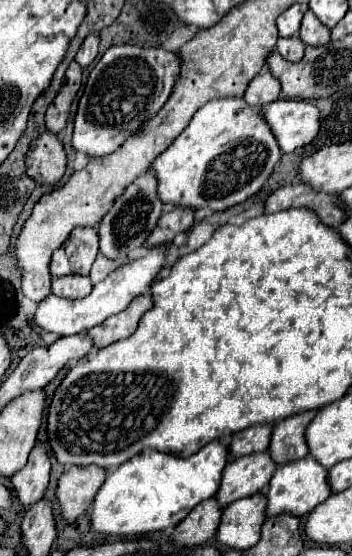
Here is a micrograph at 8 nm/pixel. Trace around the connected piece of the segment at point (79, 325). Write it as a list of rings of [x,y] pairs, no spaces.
[[[167,244],[165,246],[157,246],[157,248],[149,248],[149,252],[143,258],[131,260],[127,264],[121,264],[117,270],[113,270],[105,280],[97,282],[91,290],[89,296],[79,298],[79,300],[67,300],[67,298],[59,298],[55,294],[51,294],[49,298],[45,298],[37,312],[35,312],[35,322],[37,326],[41,326],[47,332],[57,332],[61,336],[69,336],[69,334],[79,334],[79,332],[87,332],[93,326],[101,324],[103,320],[107,320],[109,316],[125,310],[129,306],[129,302],[141,294],[147,294],[151,284],[155,282],[157,274],[161,272],[163,264],[167,260]]]

